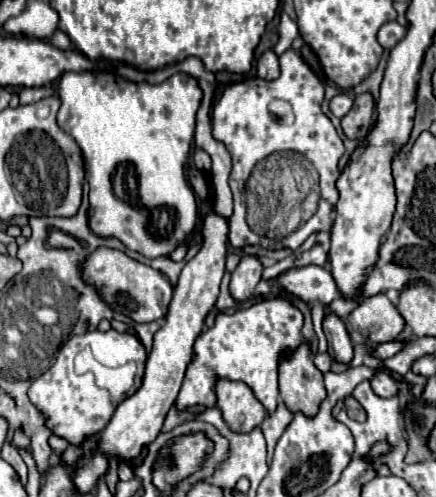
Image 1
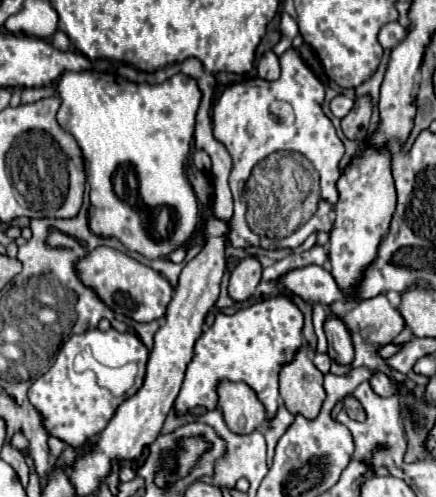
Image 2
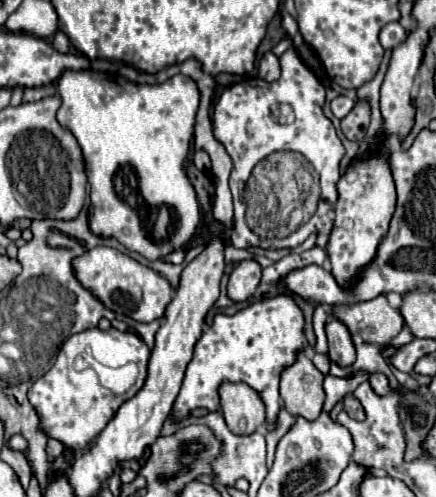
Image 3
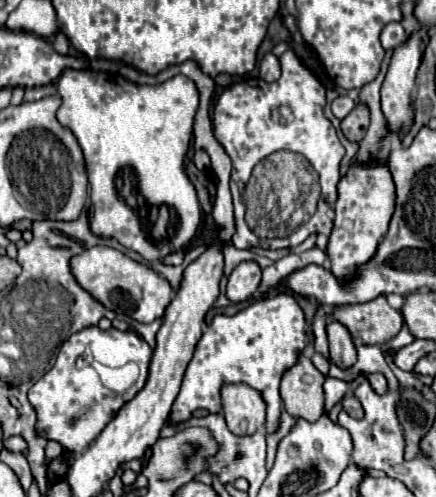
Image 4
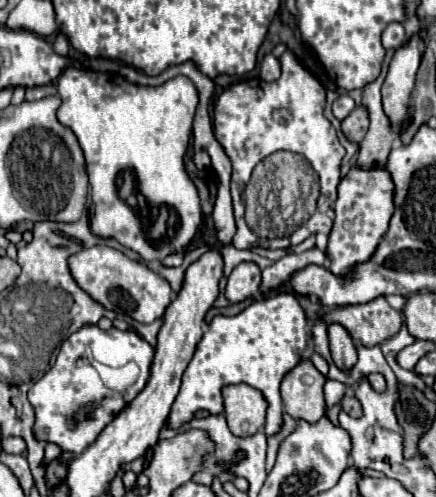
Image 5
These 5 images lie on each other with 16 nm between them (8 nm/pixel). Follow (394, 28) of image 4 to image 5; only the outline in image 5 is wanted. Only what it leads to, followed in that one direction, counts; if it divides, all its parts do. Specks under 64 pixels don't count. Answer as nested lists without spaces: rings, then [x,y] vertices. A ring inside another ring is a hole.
[[[392,22],[392,24],[388,24],[388,28],[384,28],[384,32],[382,32],[384,48],[398,48],[404,42],[406,42],[406,32],[400,22]]]

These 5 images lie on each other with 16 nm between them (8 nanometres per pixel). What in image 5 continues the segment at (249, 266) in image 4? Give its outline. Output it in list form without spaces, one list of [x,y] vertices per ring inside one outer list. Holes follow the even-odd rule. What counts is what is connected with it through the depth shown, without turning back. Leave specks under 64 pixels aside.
[[[244,262],[234,268],[228,276],[226,284],[226,298],[230,302],[242,302],[250,298],[260,286],[260,268],[254,262]]]

